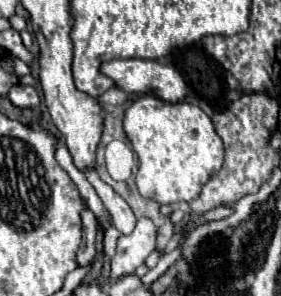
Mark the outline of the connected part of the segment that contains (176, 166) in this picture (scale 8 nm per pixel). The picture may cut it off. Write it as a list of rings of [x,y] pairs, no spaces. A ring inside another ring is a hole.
[[[142,95],[124,113],[124,133],[130,139],[140,161],[136,173],[136,187],[142,197],[154,199],[160,205],[188,203],[196,199],[204,183],[222,167],[222,159],[224,159],[222,139],[216,135],[211,118],[195,104],[186,101],[166,103],[154,95]]]

